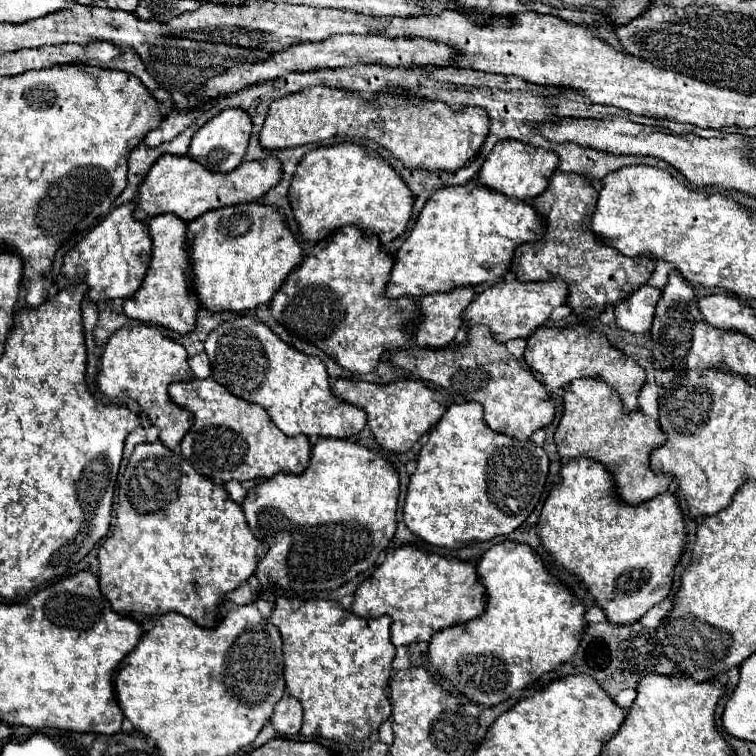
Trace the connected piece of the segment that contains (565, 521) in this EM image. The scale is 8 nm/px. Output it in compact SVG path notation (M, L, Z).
M576 458L560 468L560 482L550 490L540 512L538 536L556 566L586 582L596 604L606 612L606 618L612 624L632 624L670 594L672 570L684 550L686 526L678 498L672 492L638 506L628 506L614 496L614 480L602 464L588 458Z

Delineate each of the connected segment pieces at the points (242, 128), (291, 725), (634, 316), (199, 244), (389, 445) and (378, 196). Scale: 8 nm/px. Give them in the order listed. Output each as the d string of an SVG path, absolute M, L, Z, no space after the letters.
M240 108L224 110L224 112L216 114L212 120L208 120L202 128L198 128L198 132L192 136L188 156L198 160L210 172L230 172L236 166L240 166L240 162L242 162L242 156L248 146L250 130L252 130L252 122L250 122L248 114L244 114L244 110L240 110Z
M286 696L274 706L272 726L280 736L294 736L300 732L302 726L302 706L296 698Z
M648 284L638 288L630 298L626 298L624 302L620 302L614 308L616 324L630 334L638 334L646 324L646 330L644 330L644 334L646 334L652 326L654 310L656 310L660 296L662 296L660 290L652 288Z
M260 202L236 204L206 212L198 220L200 230L190 240L190 266L194 274L194 294L200 298L200 304L206 310L226 310L226 312L246 312L260 304L268 304L278 292L290 270L294 270L302 260L302 250L290 230L284 224L284 218Z
M346 378L346 380L336 380L332 392L344 402L360 406L368 414L368 426L372 430L376 444L382 450L396 452L396 454L410 452L412 446L418 442L418 438L428 434L446 410L444 396L438 390L412 378L390 382L388 386Z
M334 144L310 150L296 166L288 198L296 224L300 228L300 236L306 242L318 242L340 226L356 226L366 236L376 236L380 238L382 244L388 244L406 230L414 204L414 198L406 182L390 168L390 164L380 154L374 154L372 150L366 150L364 146L358 144Z

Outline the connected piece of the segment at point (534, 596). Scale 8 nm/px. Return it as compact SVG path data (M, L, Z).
M522 542L494 544L480 558L476 572L488 600L484 614L466 624L438 630L430 640L428 660L462 696L490 708L576 654L584 628L584 606L550 576L534 550Z

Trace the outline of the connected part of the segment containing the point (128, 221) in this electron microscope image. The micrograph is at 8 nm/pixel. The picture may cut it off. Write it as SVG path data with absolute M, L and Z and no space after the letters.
M122 204L114 208L94 230L90 230L82 242L64 254L62 276L76 278L80 276L88 284L88 298L92 304L108 302L114 298L132 296L148 270L152 242L144 222L138 222L134 216L134 204Z

